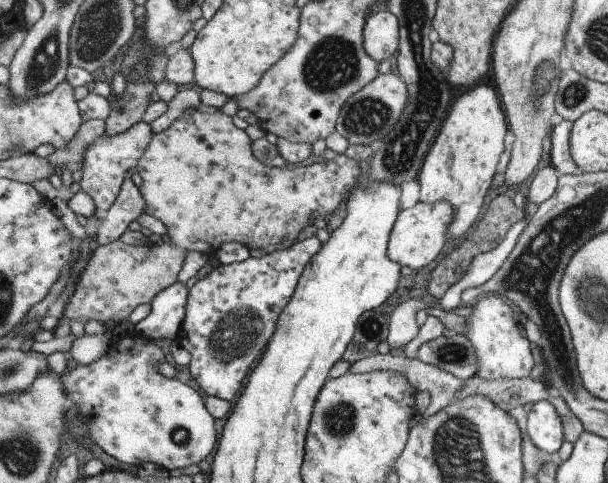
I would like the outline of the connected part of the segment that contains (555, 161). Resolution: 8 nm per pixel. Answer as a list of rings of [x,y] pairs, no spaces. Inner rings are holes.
[[[561,121],[549,135],[549,139],[551,139],[549,161],[551,161],[551,167],[555,169],[557,177],[561,177],[561,175],[575,177],[575,171],[577,171],[577,165],[569,153],[569,135],[571,135],[569,131],[571,131],[571,127],[573,127],[573,121]]]

